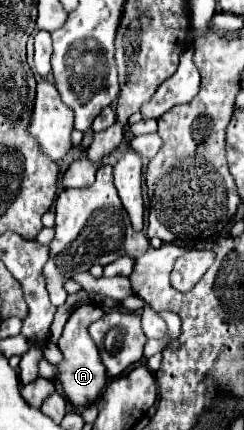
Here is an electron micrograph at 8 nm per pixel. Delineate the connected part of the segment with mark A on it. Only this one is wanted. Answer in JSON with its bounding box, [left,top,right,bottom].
[56,301,108,409]

